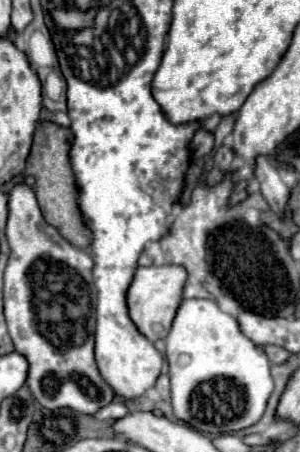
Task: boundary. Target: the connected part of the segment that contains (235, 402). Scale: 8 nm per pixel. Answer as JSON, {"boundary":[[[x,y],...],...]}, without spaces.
{"boundary":[[[183,299],[175,315],[175,323],[165,339],[169,381],[171,381],[171,407],[173,415],[201,433],[233,433],[255,425],[273,391],[269,359],[265,349],[247,339],[237,325],[237,319],[223,313],[211,299]]]}

